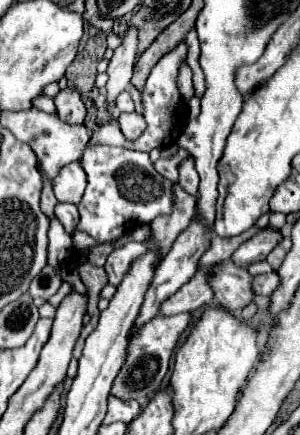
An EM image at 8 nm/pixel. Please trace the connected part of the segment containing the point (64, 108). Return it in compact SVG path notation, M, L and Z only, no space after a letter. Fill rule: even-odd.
M66 87L62 89L56 97L54 97L54 103L56 103L56 113L62 121L66 123L84 123L84 117L86 117L86 107L80 99L80 93L72 87Z

